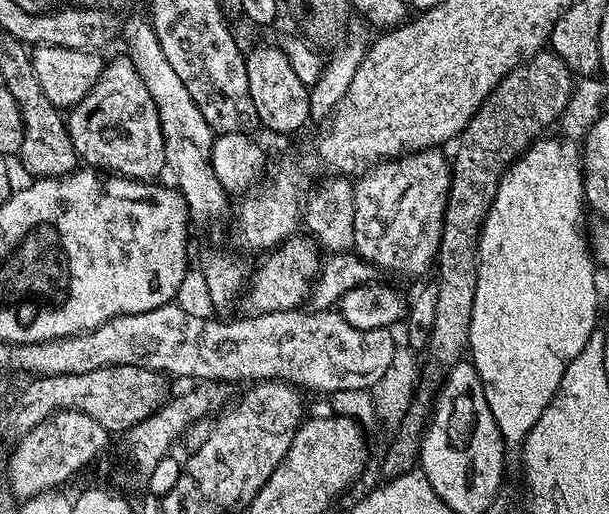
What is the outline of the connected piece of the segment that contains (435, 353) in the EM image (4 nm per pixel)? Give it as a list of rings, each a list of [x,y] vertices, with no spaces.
[[[544,48],[539,54],[533,54],[526,62],[521,62],[515,70],[508,72],[496,84],[496,88],[482,101],[480,108],[468,120],[468,124],[458,133],[454,154],[450,164],[450,191],[446,197],[446,211],[442,217],[442,235],[438,245],[436,259],[436,275],[439,278],[439,291],[437,293],[436,316],[432,323],[430,342],[424,349],[424,361],[420,366],[417,394],[414,402],[408,408],[402,425],[394,435],[394,443],[386,450],[382,458],[382,470],[387,479],[399,478],[401,474],[411,473],[420,458],[420,443],[423,433],[429,423],[434,399],[442,389],[442,381],[446,374],[456,363],[467,357],[470,349],[470,325],[472,324],[472,300],[476,298],[476,272],[478,271],[478,231],[482,229],[482,222],[490,211],[492,200],[496,196],[496,188],[507,166],[521,155],[522,151],[535,141],[536,135],[546,126],[546,118],[537,114],[530,107],[530,102],[550,102],[552,119],[558,120],[565,109],[568,108],[569,98],[573,94],[576,83],[576,74],[550,48]]]

